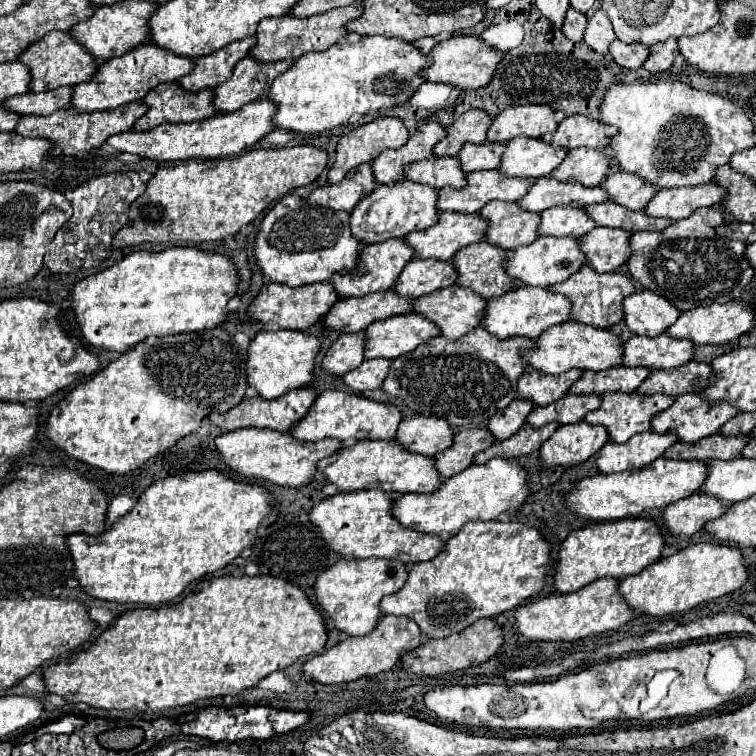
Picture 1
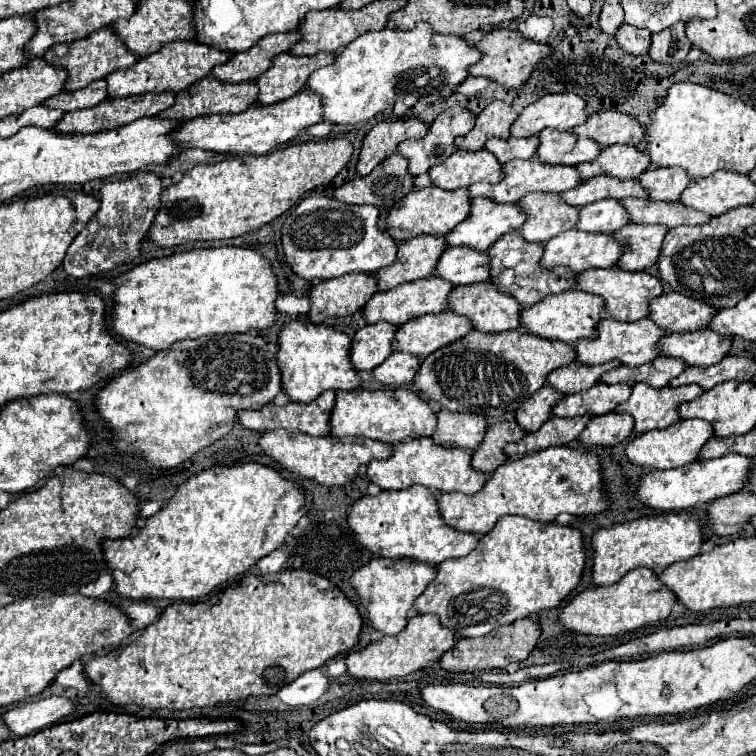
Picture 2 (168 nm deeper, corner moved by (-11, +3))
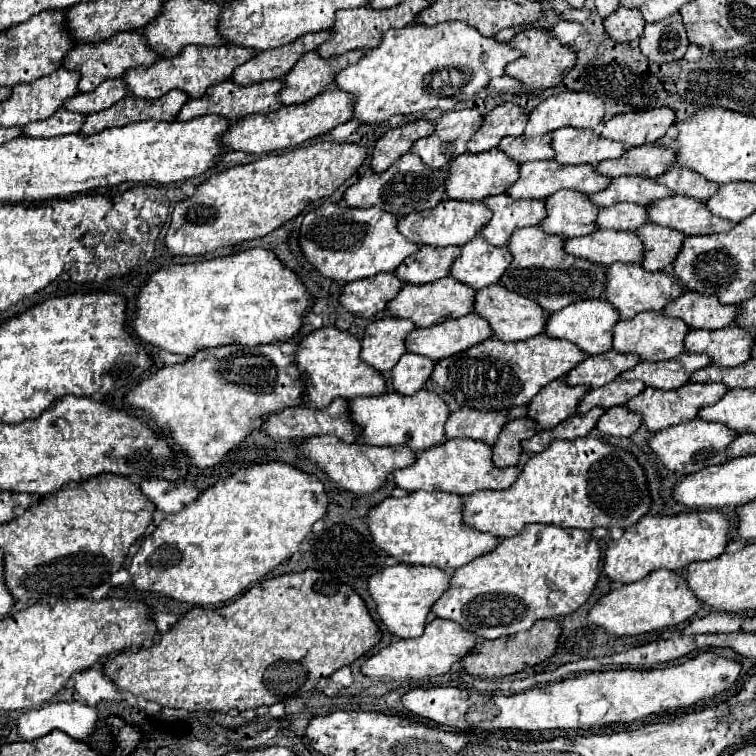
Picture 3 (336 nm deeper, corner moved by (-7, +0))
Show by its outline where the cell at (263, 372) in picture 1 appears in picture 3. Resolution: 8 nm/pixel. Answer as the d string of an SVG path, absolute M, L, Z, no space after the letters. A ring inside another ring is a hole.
M323 327L305 335L295 355L299 371L307 379L307 395L313 407L327 407L335 397L355 399L385 393L385 377L361 359L361 343L357 337L337 327Z

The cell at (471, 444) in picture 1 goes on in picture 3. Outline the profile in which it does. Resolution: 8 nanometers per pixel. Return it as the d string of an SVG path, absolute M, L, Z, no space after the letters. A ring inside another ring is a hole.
M531 417L513 419L503 427L499 441L493 445L493 461L497 467L511 467L517 465L523 449L521 441L531 439L539 431L537 423Z

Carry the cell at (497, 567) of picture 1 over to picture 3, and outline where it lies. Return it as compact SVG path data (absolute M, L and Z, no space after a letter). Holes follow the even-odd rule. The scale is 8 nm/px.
M527 525L521 535L503 539L493 553L455 569L451 587L433 605L433 613L485 639L529 631L539 619L563 617L585 605L599 581L599 561L599 541L589 531L563 525Z

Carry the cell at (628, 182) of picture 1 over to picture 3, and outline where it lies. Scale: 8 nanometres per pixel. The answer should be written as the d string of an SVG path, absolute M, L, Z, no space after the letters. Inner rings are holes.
M671 167L667 173L657 177L659 183L667 185L671 191L687 197L699 197L701 201L707 201L707 197L713 197L717 193L719 185L711 183L709 179L701 177L697 171L687 167Z

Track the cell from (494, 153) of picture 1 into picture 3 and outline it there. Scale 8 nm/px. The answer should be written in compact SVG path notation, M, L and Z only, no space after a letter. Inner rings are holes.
M543 135L543 137L505 137L499 143L499 149L505 151L513 161L517 163L527 163L527 161L535 161L535 159L553 159L555 157L555 149L551 147L551 135Z

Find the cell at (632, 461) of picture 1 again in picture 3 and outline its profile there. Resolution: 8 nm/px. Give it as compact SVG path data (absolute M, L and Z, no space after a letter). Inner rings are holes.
M693 419L689 423L681 423L669 429L663 429L659 433L653 433L649 439L649 445L653 449L653 453L659 457L659 461L671 469L671 471L679 471L679 473L697 473L709 465L721 465L729 461L727 455L727 447L731 441L737 439L739 433L735 433L733 429L729 429L723 423L717 421L703 421L703 419Z

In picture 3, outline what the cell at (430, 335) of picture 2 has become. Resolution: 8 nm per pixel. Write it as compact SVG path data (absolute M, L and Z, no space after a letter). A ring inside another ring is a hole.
M471 313L461 319L451 319L433 327L411 331L407 337L407 347L411 353L441 361L445 357L467 351L469 347L483 343L491 337L493 331L487 321Z

